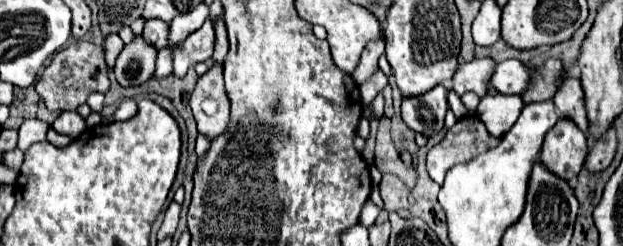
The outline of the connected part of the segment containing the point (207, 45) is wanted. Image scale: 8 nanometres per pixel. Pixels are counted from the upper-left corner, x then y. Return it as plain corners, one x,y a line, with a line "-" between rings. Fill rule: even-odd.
207,19
201,29
191,33
179,47
175,47
173,55
173,73
175,75
185,75
191,65
209,61
213,55
213,45
215,45
215,31
213,31
213,21

